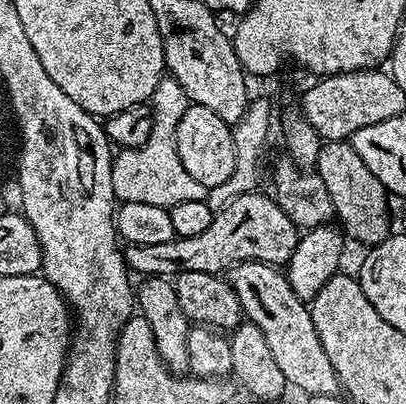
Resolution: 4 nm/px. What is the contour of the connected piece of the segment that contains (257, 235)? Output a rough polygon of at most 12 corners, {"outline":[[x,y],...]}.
{"outline":[[268,193],[236,196],[199,236],[124,247],[134,275],[284,267],[299,228]]}

